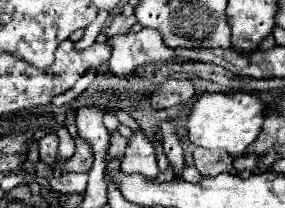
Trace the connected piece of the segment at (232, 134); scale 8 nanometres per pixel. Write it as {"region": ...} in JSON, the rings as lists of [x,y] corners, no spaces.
{"region":[[[205,92],[195,100],[189,120],[185,122],[187,138],[191,144],[207,150],[223,148],[235,158],[257,138],[261,126],[263,126],[263,102],[247,92],[233,92],[233,94]]]}

